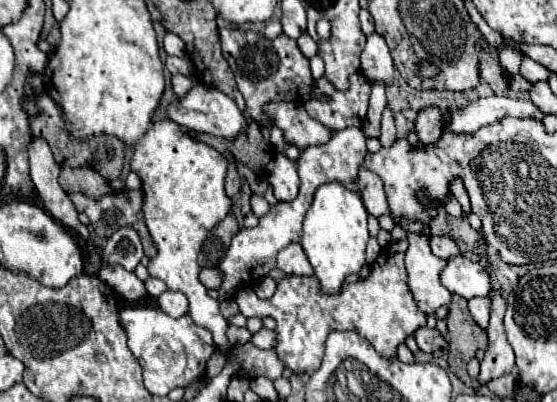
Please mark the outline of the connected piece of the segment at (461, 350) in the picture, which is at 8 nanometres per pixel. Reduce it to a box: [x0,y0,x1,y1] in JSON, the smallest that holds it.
[446,296,488,384]

